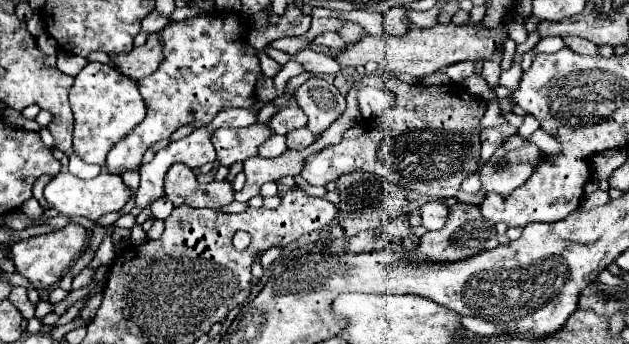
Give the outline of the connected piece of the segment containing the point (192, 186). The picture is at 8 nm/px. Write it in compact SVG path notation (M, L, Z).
M174 164L164 182L166 198L174 204L188 204L194 208L222 208L234 200L234 188L230 184L198 184L196 176L184 164Z

